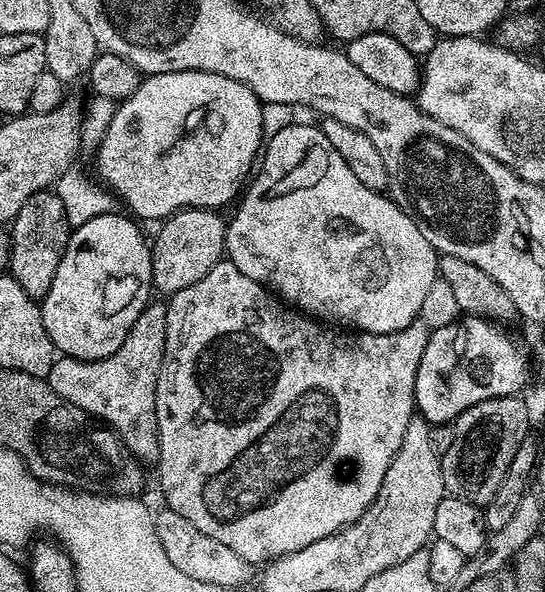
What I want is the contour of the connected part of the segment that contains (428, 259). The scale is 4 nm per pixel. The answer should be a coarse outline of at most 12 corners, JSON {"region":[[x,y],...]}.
{"region":[[318,126],[270,132],[227,225],[328,325],[419,317],[440,254]]}

